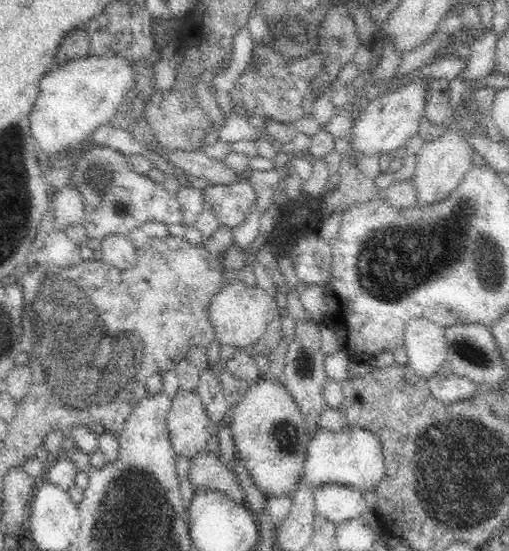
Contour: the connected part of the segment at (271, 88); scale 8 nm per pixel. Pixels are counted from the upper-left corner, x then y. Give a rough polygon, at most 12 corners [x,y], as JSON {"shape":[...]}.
{"shape":[[265,49],[230,91],[233,109],[294,124],[317,99],[317,53],[286,63]]}

